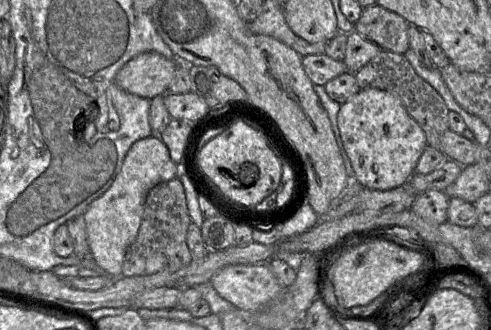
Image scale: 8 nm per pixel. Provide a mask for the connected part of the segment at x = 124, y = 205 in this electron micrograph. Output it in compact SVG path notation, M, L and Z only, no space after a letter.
M158 135L140 139L128 150L111 186L93 200L83 213L89 251L110 277L124 277L121 268L127 249L135 241L148 192L157 184L177 178L180 164L170 158L168 148Z

